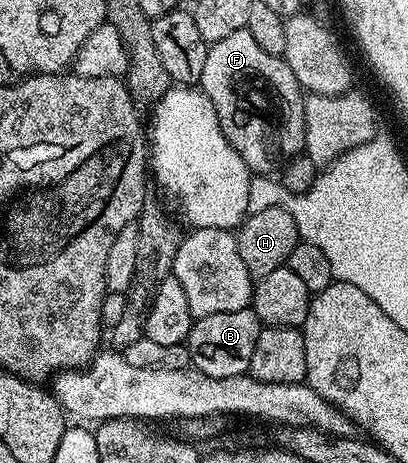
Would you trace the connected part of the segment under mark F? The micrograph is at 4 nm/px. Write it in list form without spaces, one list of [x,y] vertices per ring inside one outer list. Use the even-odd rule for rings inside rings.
[[[233,30],[229,38],[221,38],[221,42],[210,45],[205,58],[205,70],[201,70],[198,87],[213,102],[213,110],[219,119],[221,130],[228,142],[241,154],[241,158],[252,173],[263,174],[268,171],[274,160],[294,158],[304,151],[305,118],[303,117],[304,89],[300,88],[293,70],[289,70],[282,56],[269,54],[269,50],[261,50],[249,30]]]

